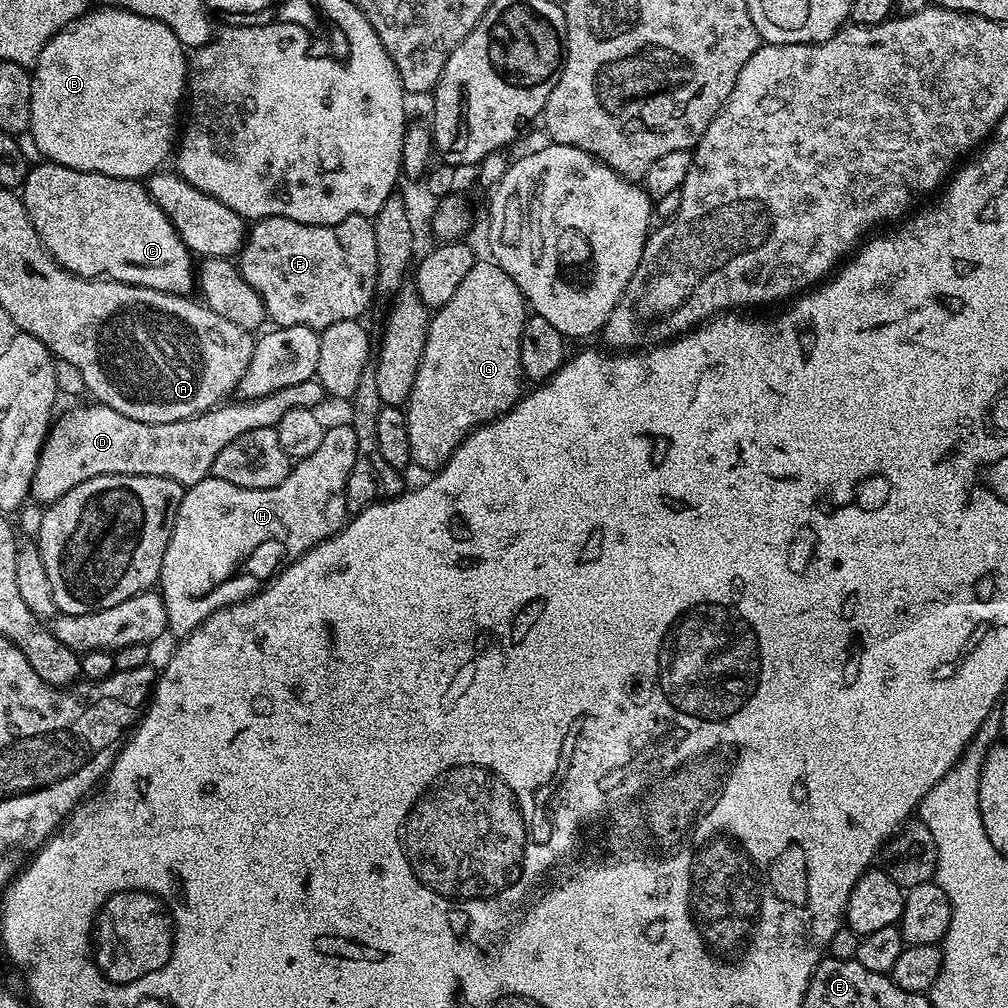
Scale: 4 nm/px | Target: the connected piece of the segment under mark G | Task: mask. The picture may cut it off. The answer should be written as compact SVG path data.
M481 259L462 278L454 298L446 306L435 309L428 321L426 346L422 350L422 362L418 362L418 374L408 395L406 411L410 430L410 454L412 464L420 468L439 470L454 454L468 433L481 424L504 415L516 405L522 395L520 370L520 339L526 319L524 295L514 286L514 278L506 274L491 259Z

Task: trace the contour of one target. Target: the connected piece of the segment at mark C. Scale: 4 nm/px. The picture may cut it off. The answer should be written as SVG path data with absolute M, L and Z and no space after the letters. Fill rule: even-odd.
M51 162L33 163L24 180L22 199L34 230L38 230L44 249L75 276L117 280L123 284L162 290L175 296L188 296L198 280L194 254L174 230L170 218L162 214L147 187L138 180L110 178L97 172L70 170Z

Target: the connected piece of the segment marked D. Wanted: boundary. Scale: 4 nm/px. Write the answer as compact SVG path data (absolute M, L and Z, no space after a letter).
M313 378L306 382L298 382L298 386L286 386L286 390L276 390L274 394L266 394L257 400L238 398L234 404L221 402L216 407L209 408L207 412L200 412L197 416L178 422L138 422L134 418L126 418L126 414L118 414L118 410L110 410L102 403L88 402L85 408L72 408L69 412L64 412L61 416L59 413L55 417L48 438L44 442L44 449L40 451L40 461L32 479L31 499L36 499L40 506L47 506L65 496L74 486L90 478L110 474L174 478L174 482L178 482L187 490L208 479L214 466L214 458L218 458L218 453L229 442L234 442L234 438L246 434L246 430L275 428L278 422L282 422L285 414L290 414L290 410L315 409L316 403L322 398L325 399L325 396L320 381Z

